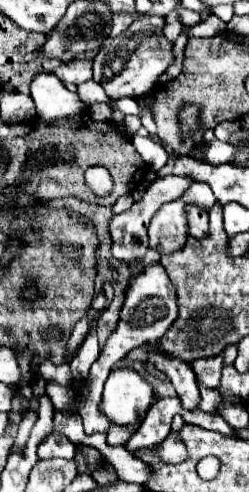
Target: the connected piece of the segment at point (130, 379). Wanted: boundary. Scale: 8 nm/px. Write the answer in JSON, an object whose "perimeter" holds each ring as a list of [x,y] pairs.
{"perimeter":[[[113,369],[104,384],[102,411],[114,425],[134,425],[152,403],[152,385],[134,369]]]}

